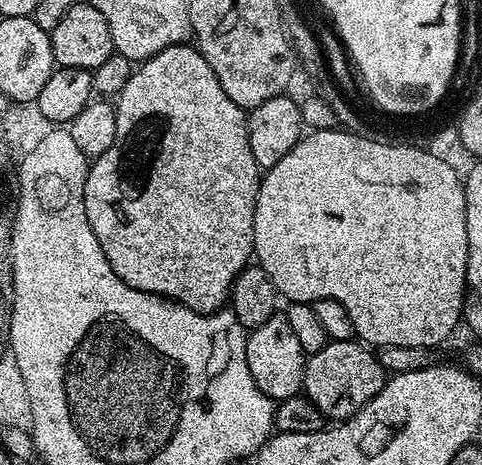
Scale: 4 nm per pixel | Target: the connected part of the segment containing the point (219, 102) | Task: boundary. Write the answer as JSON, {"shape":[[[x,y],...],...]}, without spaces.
{"shape":[[[177,43],[135,66],[134,72],[128,77],[128,85],[124,85],[124,89],[116,96],[116,141],[112,141],[112,149],[108,149],[108,153],[104,153],[89,164],[84,181],[84,213],[88,217],[88,225],[92,225],[92,233],[96,233],[96,241],[100,241],[100,249],[104,249],[104,257],[108,257],[108,265],[112,265],[112,269],[130,287],[135,287],[137,291],[151,291],[153,295],[160,295],[164,299],[173,299],[176,303],[183,303],[188,309],[203,313],[219,310],[229,300],[230,286],[234,284],[234,278],[248,266],[254,254],[254,214],[256,213],[260,168],[256,165],[256,157],[252,157],[252,145],[248,145],[247,118],[247,112],[238,107],[236,101],[232,101],[232,97],[228,97],[228,93],[224,93],[216,73],[212,73],[208,61],[204,61],[197,46]]]}

